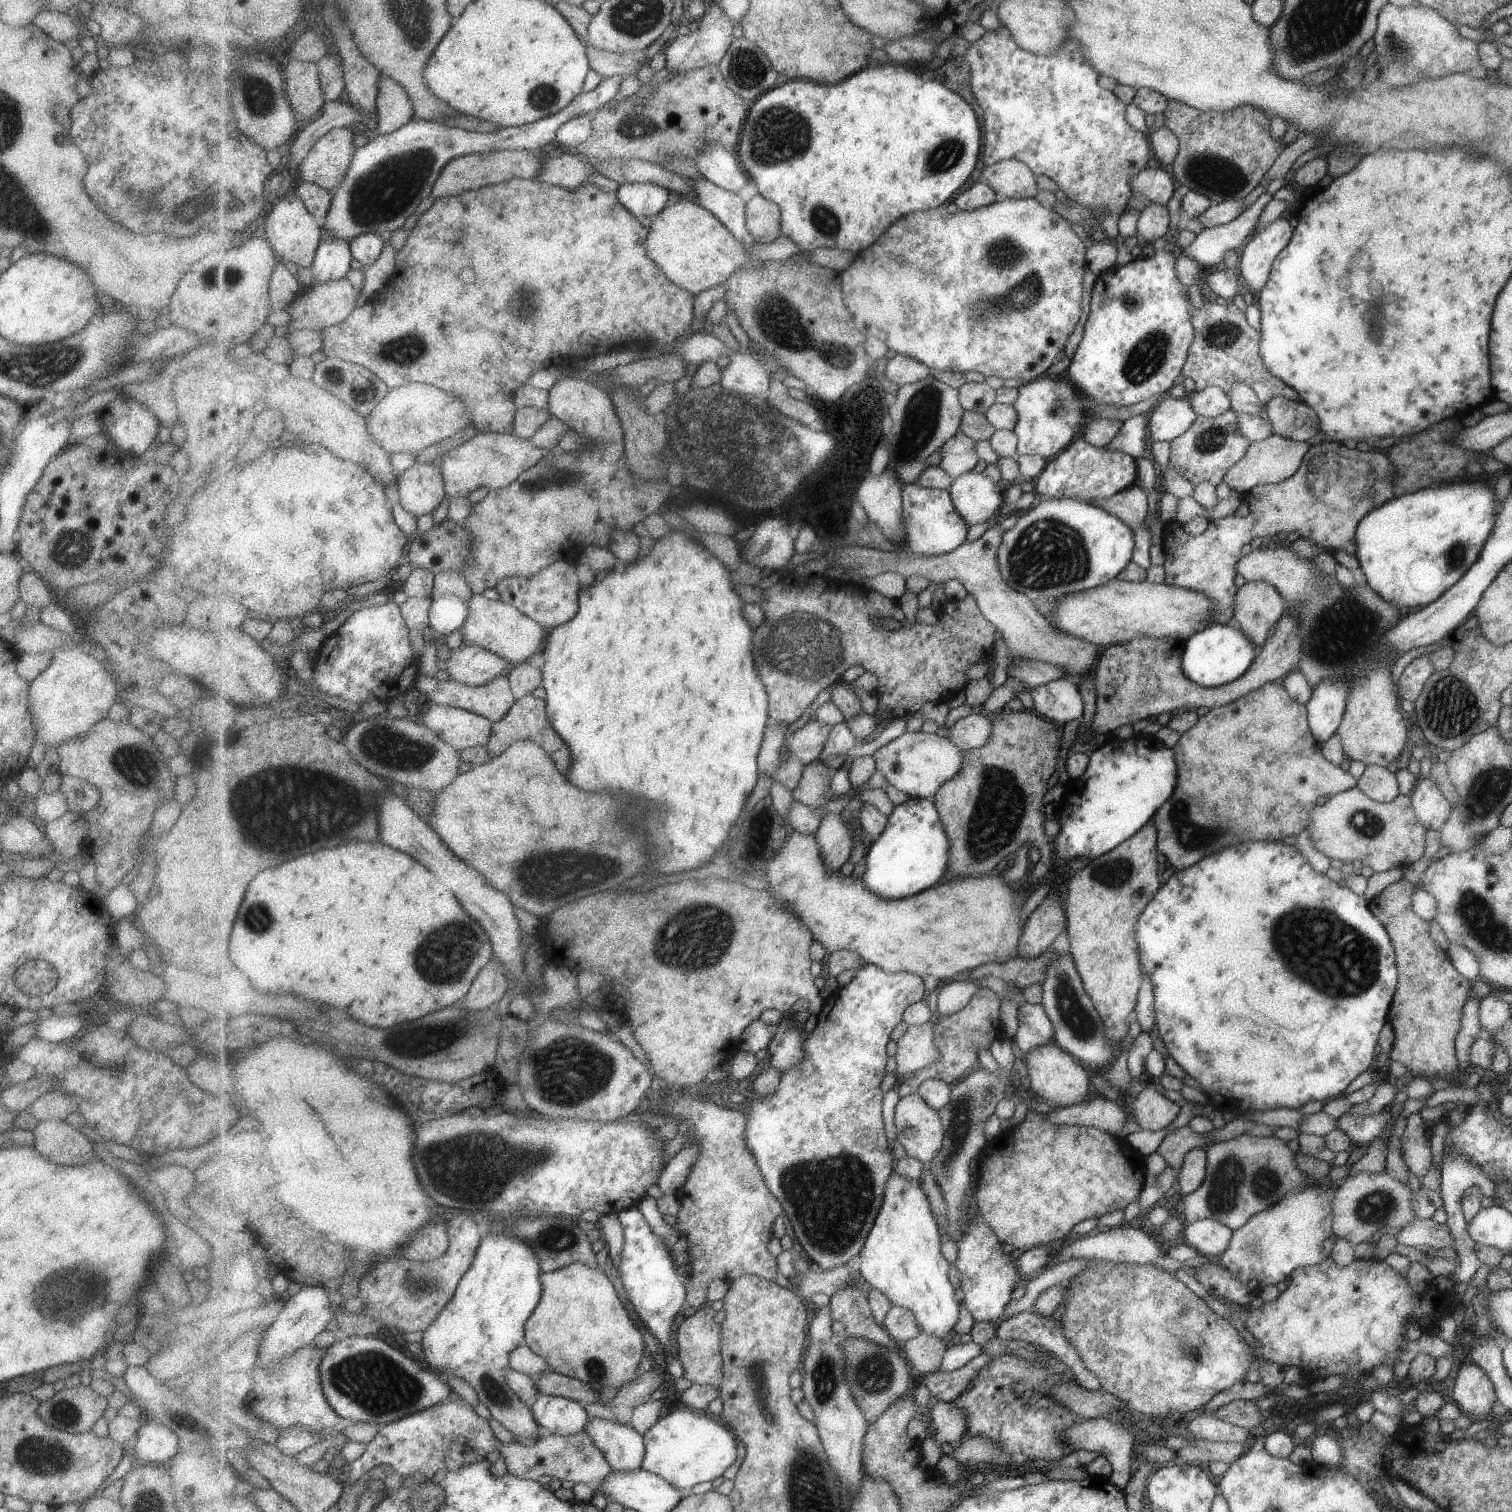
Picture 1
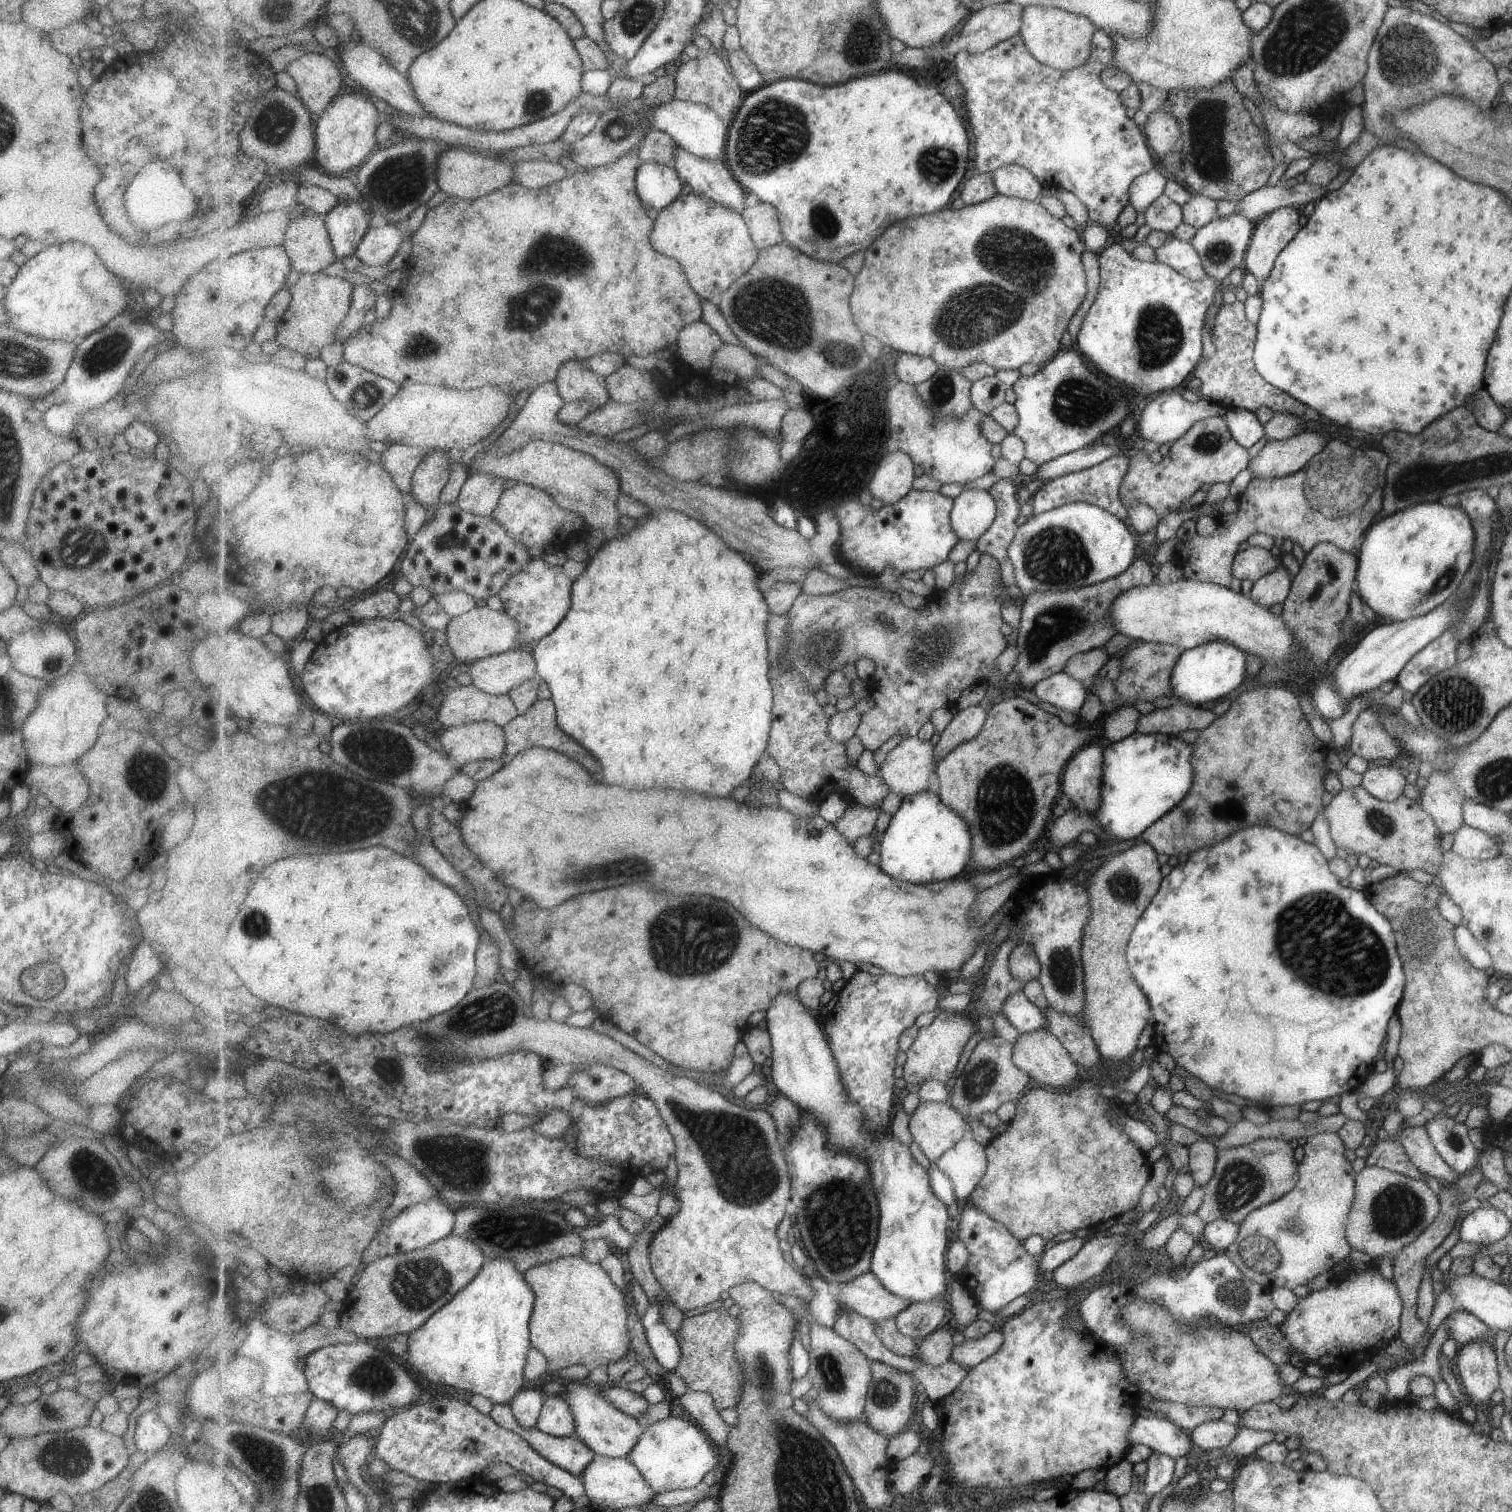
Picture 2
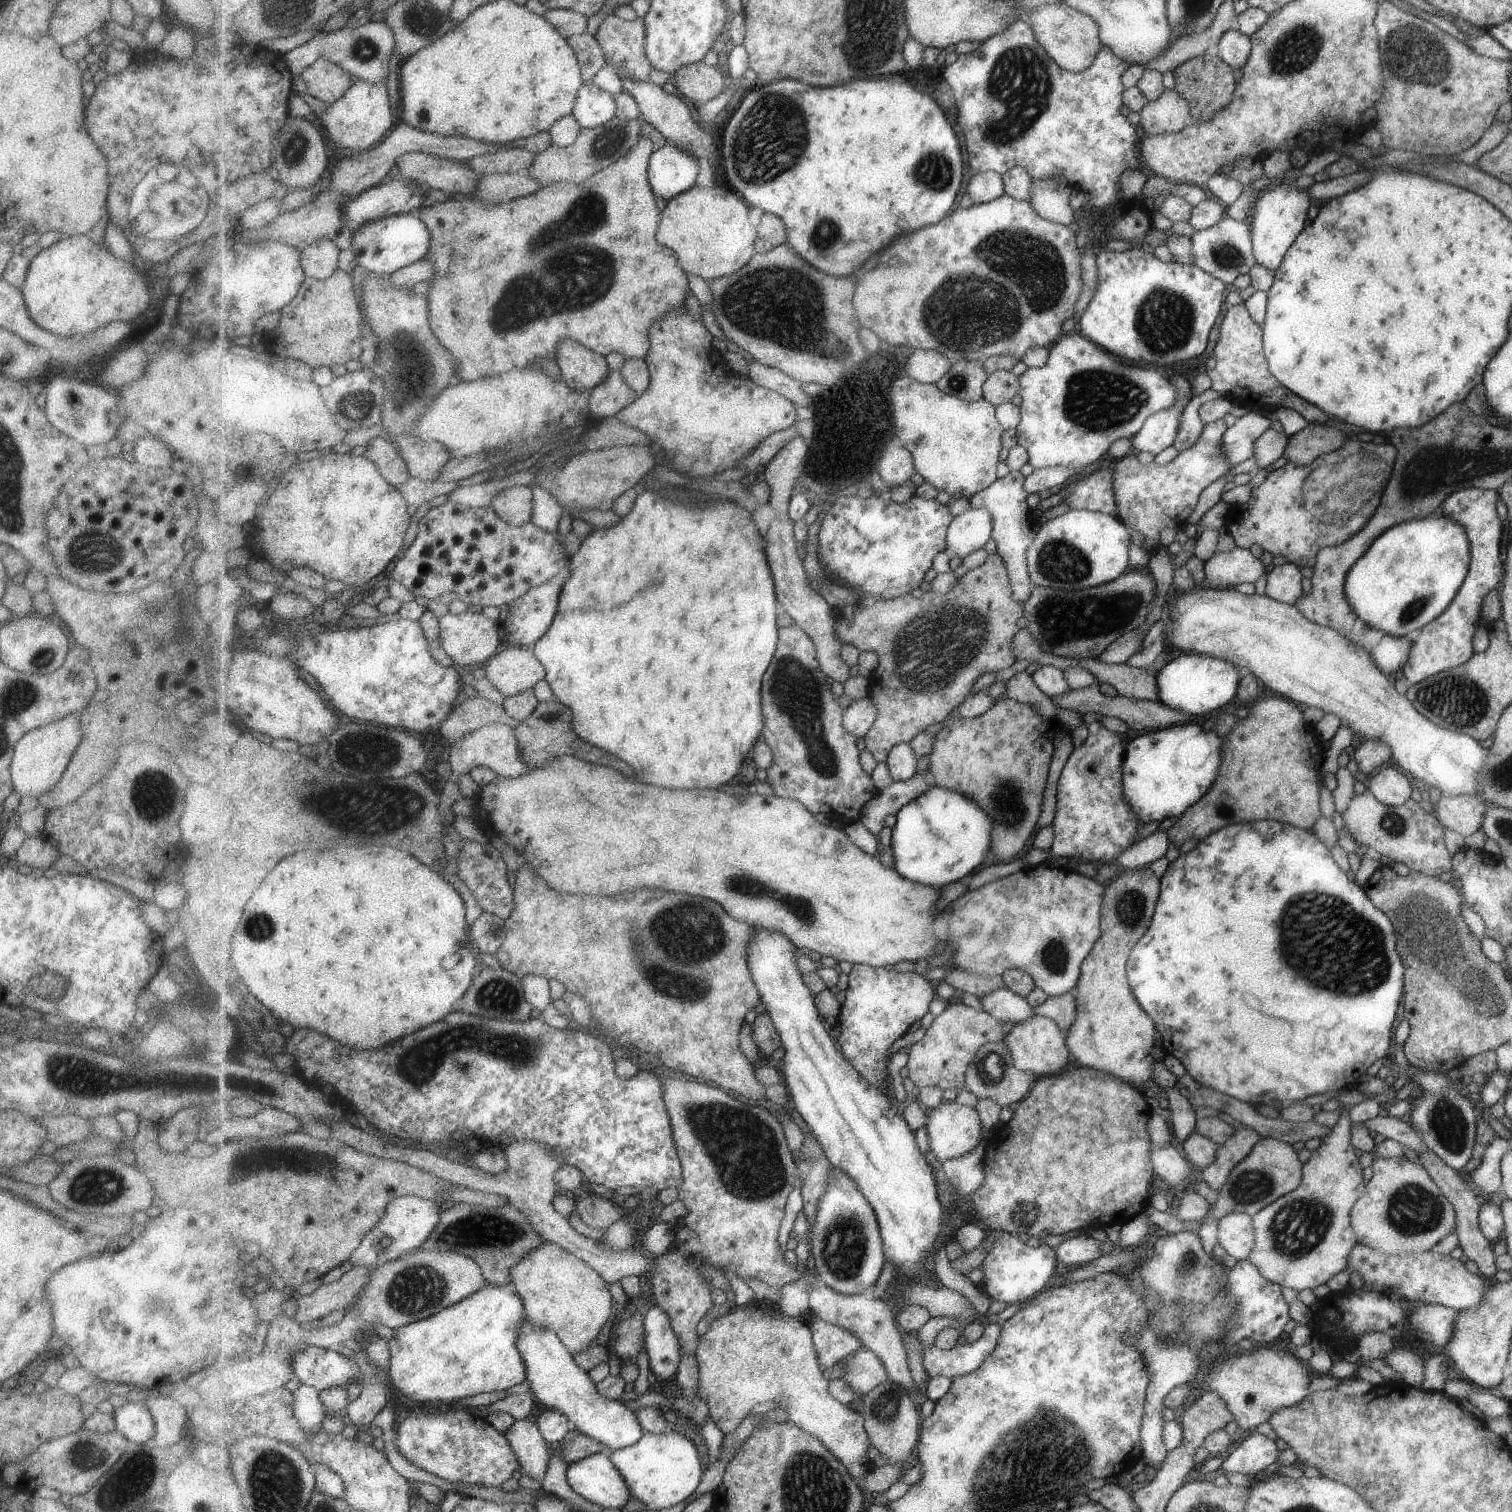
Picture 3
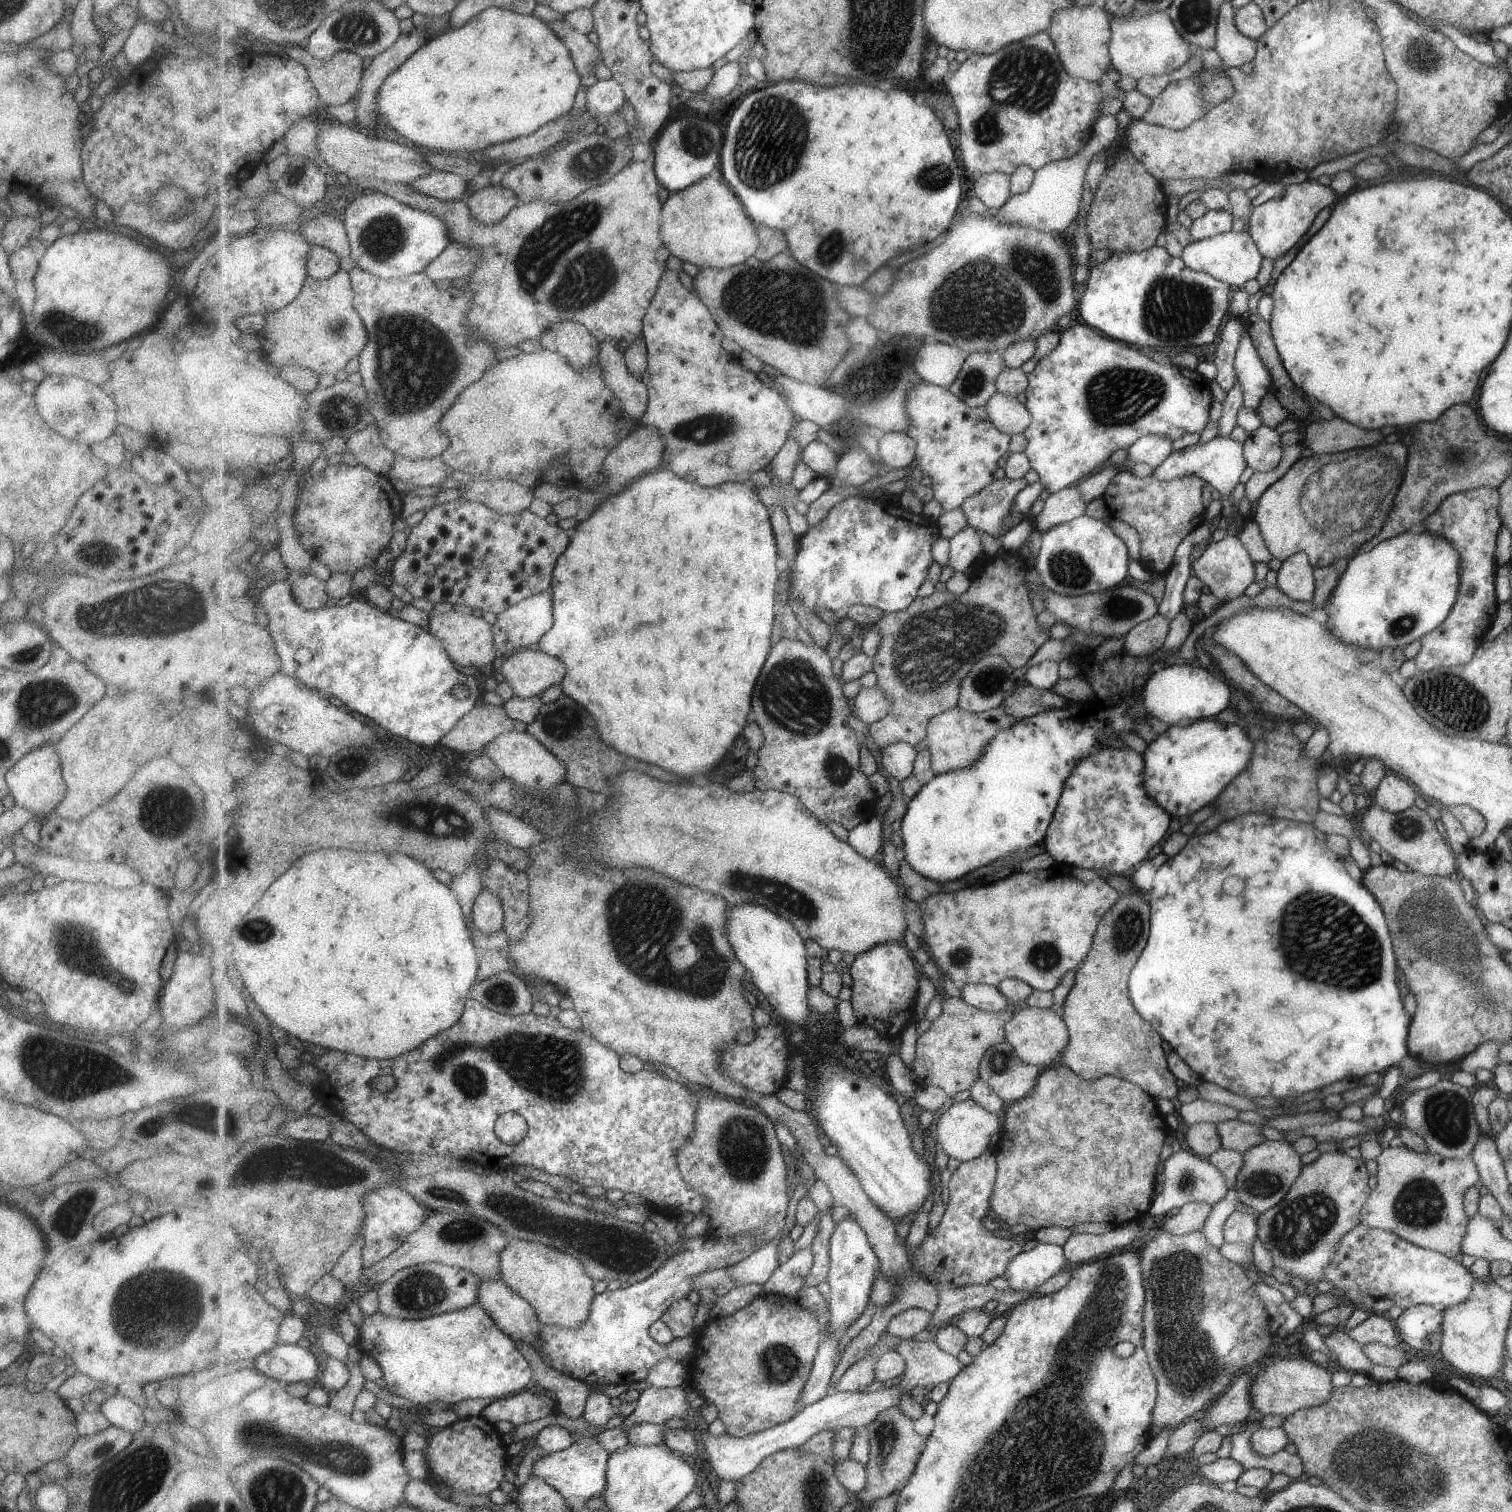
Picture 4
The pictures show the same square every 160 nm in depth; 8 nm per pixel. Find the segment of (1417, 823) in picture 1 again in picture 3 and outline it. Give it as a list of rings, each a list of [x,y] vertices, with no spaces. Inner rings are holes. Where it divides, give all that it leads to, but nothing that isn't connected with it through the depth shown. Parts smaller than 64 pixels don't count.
[[[1368,790],[1363,791],[1363,794],[1353,795],[1349,801],[1347,808],[1341,813],[1345,829],[1361,846],[1362,849],[1371,847],[1379,854],[1387,856],[1391,862],[1401,862],[1405,864],[1409,871],[1417,871],[1428,877],[1437,877],[1441,872],[1447,872],[1452,866],[1447,868],[1447,850],[1443,846],[1443,828],[1442,824],[1437,822],[1435,815],[1427,814],[1419,808],[1419,803],[1412,799],[1407,799],[1403,804],[1396,807],[1390,807],[1381,804],[1376,800]]]

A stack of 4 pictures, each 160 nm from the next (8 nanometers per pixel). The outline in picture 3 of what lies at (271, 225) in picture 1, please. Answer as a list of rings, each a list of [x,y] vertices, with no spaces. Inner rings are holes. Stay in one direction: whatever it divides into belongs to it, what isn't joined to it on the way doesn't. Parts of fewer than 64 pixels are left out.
[[[320,239],[315,245],[301,250],[301,264],[307,277],[329,278],[339,266],[341,249],[329,239]]]

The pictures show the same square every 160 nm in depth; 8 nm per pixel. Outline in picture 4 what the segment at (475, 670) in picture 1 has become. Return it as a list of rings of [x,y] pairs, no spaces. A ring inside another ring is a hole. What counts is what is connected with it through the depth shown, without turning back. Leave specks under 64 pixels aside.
[[[519,649],[502,662],[500,672],[514,693],[521,698],[539,696],[549,686],[560,684],[567,674],[561,659],[541,649]]]

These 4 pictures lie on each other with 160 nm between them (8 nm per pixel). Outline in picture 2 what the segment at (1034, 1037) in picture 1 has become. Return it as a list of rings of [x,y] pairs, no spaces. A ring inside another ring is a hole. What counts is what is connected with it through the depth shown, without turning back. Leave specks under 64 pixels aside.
[[[1022,991],[1013,993],[1007,998],[1003,1014],[1019,1034],[1043,1028],[1046,1022],[1045,1012],[1039,1010],[1035,1004],[1031,1004],[1023,996]]]

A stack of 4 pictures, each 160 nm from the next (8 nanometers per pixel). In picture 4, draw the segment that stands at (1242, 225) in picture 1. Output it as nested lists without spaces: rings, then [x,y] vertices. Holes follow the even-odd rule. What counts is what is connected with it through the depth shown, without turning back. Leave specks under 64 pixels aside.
[[[1229,230],[1208,239],[1192,241],[1182,249],[1180,259],[1184,267],[1192,271],[1207,273],[1216,277],[1217,280],[1224,280],[1228,285],[1233,285],[1235,289],[1241,289],[1248,280],[1256,278],[1260,262],[1263,260],[1247,230],[1238,234]]]

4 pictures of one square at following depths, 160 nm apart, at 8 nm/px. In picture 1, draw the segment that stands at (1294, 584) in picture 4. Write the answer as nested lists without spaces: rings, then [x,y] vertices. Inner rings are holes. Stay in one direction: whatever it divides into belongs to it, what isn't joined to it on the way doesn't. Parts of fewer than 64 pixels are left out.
[[[1246,581],[1233,594],[1231,623],[1245,632],[1256,650],[1262,648],[1267,631],[1284,611],[1284,600],[1272,585]]]

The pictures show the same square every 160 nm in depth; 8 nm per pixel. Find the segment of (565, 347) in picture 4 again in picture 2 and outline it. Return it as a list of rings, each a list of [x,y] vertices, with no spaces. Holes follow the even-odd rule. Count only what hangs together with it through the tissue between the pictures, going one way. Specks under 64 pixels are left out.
[[[581,359],[568,360],[556,379],[565,402],[591,401],[596,409],[611,400],[608,377],[593,372]]]

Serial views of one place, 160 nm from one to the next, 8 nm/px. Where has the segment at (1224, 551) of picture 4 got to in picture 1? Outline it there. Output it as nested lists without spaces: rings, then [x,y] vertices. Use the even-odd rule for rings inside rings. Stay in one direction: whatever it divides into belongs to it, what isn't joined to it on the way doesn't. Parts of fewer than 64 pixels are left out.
[[[1260,546],[1251,550],[1249,554],[1245,554],[1237,560],[1235,573],[1243,576],[1245,581],[1260,581],[1272,585],[1283,597],[1284,611],[1295,616],[1295,622],[1299,628],[1299,638],[1301,638],[1299,648],[1301,658],[1296,666],[1311,690],[1321,680],[1327,678],[1337,680],[1337,677],[1341,676],[1349,682],[1351,688],[1349,688],[1349,694],[1345,700],[1344,715],[1341,718],[1340,727],[1336,729],[1343,754],[1346,754],[1351,762],[1359,761],[1365,767],[1367,765],[1387,767],[1389,762],[1401,752],[1405,738],[1407,738],[1407,728],[1405,728],[1401,712],[1397,710],[1397,696],[1393,690],[1395,683],[1391,682],[1391,678],[1389,678],[1395,654],[1389,650],[1385,652],[1385,648],[1381,648],[1381,640],[1383,640],[1385,632],[1389,632],[1401,620],[1405,611],[1393,608],[1393,604],[1389,604],[1385,598],[1381,598],[1367,584],[1359,586],[1355,583],[1353,587],[1343,588],[1335,576],[1329,576],[1329,578],[1321,576],[1317,572],[1317,566],[1310,559],[1300,559],[1293,554],[1291,548],[1287,547],[1272,550],[1269,546]],[[1377,658],[1381,660],[1379,668],[1369,668],[1369,662],[1371,660],[1375,662]]]

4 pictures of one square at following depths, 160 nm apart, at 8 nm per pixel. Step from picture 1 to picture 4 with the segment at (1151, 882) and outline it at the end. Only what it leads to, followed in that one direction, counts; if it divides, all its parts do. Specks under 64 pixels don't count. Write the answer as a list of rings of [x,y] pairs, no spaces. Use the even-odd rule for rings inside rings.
[[[1129,892],[1120,895],[1113,908],[1100,918],[1099,926],[1096,927],[1092,938],[1091,948],[1078,964],[1073,986],[1060,1006],[1059,1015],[1068,1029],[1068,1043],[1057,1056],[1057,1064],[1066,1066],[1086,1081],[1097,1080],[1103,1075],[1113,1075],[1139,1085],[1146,1093],[1149,1093],[1149,1096],[1154,1096],[1155,1100],[1170,1099],[1176,1096],[1178,1088],[1176,1077],[1173,1076],[1171,1069],[1167,1068],[1166,1056],[1159,1048],[1161,1038],[1145,1020],[1139,1018],[1139,1014],[1131,1006],[1128,995],[1129,972],[1133,964],[1136,964],[1135,960],[1147,942],[1147,922],[1149,922],[1149,912],[1151,912],[1147,898],[1148,893]]]

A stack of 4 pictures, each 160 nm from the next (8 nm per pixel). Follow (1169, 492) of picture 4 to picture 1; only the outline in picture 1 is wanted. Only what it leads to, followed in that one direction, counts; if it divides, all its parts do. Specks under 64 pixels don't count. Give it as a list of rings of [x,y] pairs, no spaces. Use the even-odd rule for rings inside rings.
[[[1229,408],[1215,418],[1195,416],[1192,427],[1170,441],[1169,463],[1193,485],[1206,481],[1215,487],[1222,482],[1225,472],[1243,458],[1248,446],[1249,440],[1241,436],[1237,426],[1237,413]]]

